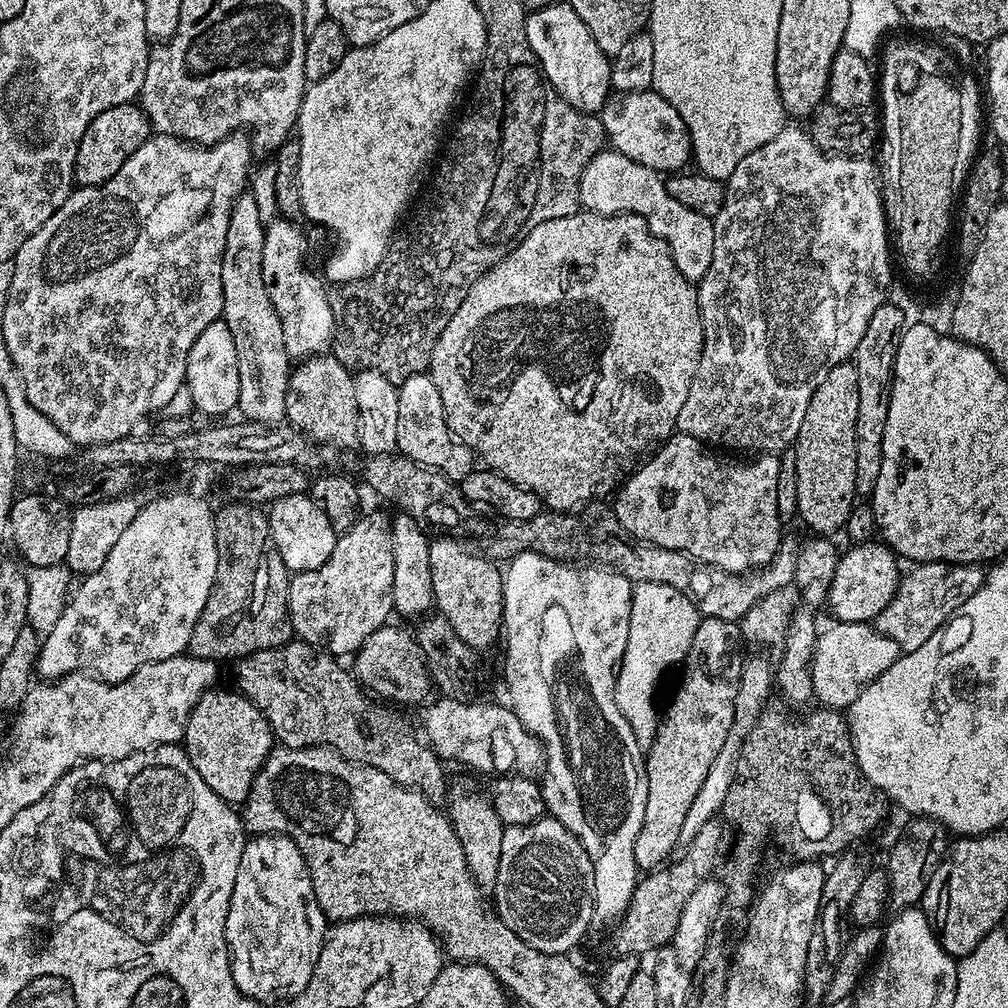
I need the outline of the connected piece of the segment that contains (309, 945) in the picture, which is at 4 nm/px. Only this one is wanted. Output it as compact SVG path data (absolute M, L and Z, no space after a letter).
M277 832L253 835L244 845L242 862L238 862L238 878L234 878L234 894L230 898L230 910L226 914L224 927L234 982L240 993L262 1006L279 1005L302 994L314 974L314 966L329 927L330 922L324 916L322 906L318 906L312 879L298 846L294 846L288 836Z

